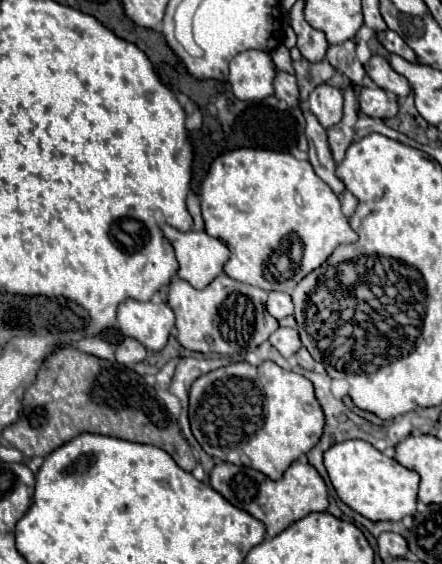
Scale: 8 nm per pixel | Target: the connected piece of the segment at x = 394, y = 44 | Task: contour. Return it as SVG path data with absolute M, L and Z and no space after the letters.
M382 30L382 32L376 32L376 38L378 38L378 42L380 42L388 52L394 52L394 54L410 60L410 62L416 62L414 52L404 44L404 40L402 40L396 32L392 32L392 30Z

